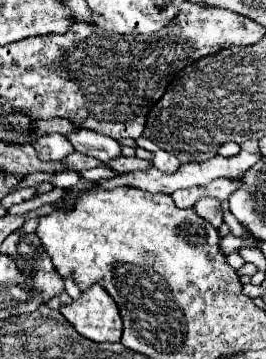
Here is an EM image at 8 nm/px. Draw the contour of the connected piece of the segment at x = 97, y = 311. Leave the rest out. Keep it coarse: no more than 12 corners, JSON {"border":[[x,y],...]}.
{"border":[[97,283],[59,311],[85,339],[121,339],[119,309]]}

